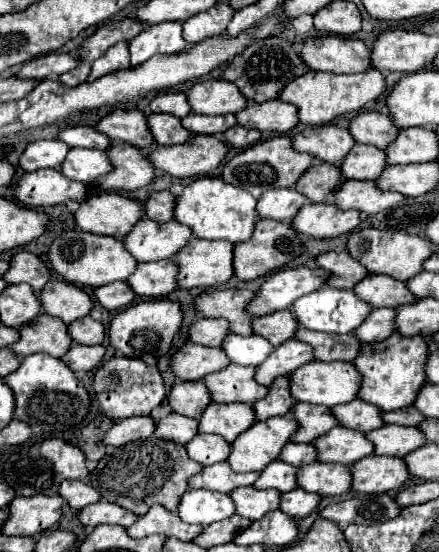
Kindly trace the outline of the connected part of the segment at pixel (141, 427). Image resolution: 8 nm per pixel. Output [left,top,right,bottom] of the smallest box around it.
[104,416,156,446]

